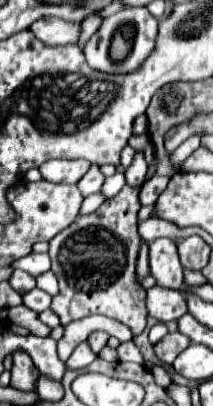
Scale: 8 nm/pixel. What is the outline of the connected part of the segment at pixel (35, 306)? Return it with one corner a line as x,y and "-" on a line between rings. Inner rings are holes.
32,289
32,291
28,291
26,295
24,295
24,305
28,307
28,309
32,309
32,311
36,311
36,313
40,313
40,311
45,311
50,308
52,302
52,297
46,293
46,291
42,291
42,289

